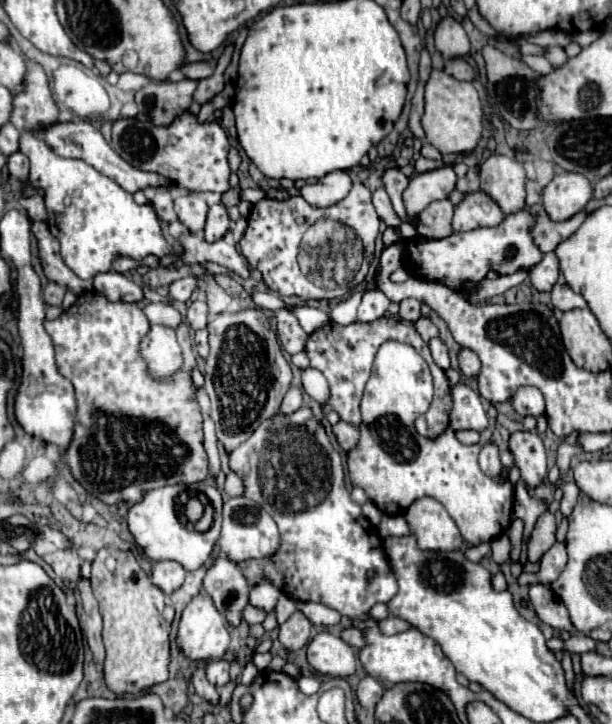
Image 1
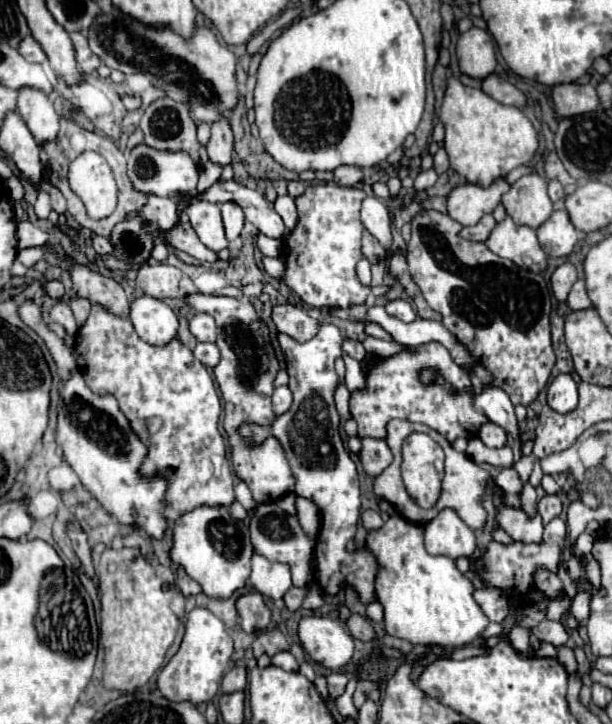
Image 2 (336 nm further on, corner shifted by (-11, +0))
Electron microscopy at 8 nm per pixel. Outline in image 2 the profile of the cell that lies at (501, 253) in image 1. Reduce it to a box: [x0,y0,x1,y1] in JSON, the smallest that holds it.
[537,210,579,256]

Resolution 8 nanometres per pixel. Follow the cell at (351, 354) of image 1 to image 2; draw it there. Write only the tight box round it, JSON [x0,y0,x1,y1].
[351,342,489,442]

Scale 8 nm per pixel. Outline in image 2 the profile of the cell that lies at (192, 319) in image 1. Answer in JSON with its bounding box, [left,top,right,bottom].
[189,314,217,342]

